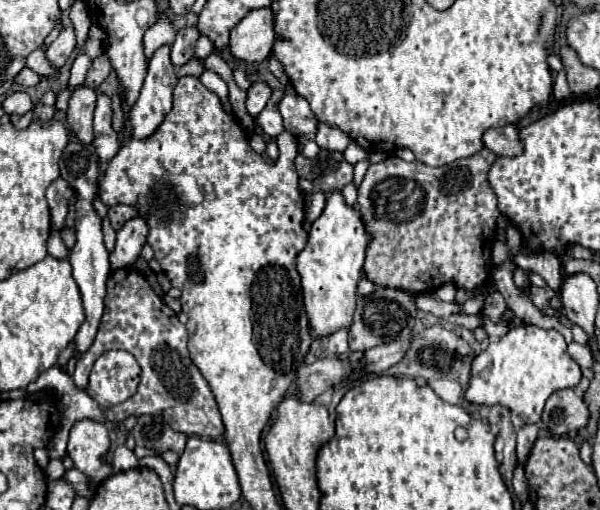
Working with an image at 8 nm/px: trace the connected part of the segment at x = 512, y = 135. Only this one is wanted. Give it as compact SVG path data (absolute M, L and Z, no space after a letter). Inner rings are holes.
M514 125L488 129L482 137L482 143L498 157L516 157L522 153L522 141L518 141L518 131Z

